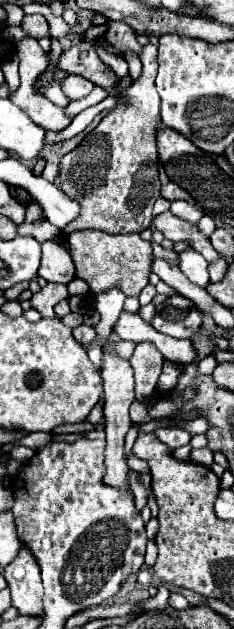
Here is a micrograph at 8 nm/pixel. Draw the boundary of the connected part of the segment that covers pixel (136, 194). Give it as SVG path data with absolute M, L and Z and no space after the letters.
M149 36L149 44L143 46L141 50L141 62L143 62L143 72L133 84L125 90L125 94L119 98L117 106L97 124L97 128L83 138L83 142L69 154L61 158L61 170L59 170L59 188L79 202L81 212L79 216L67 224L65 230L61 230L61 238L65 240L71 232L75 230L101 230L107 234L141 234L151 226L153 218L153 202L159 198L159 154L157 154L157 130L163 126L161 124L161 114L159 114L159 94L155 90L155 74L157 74L157 38Z

